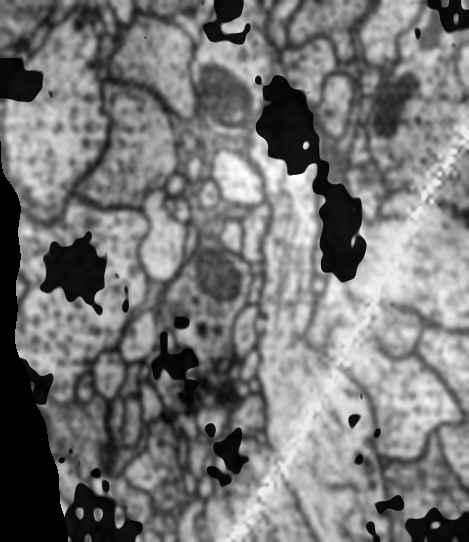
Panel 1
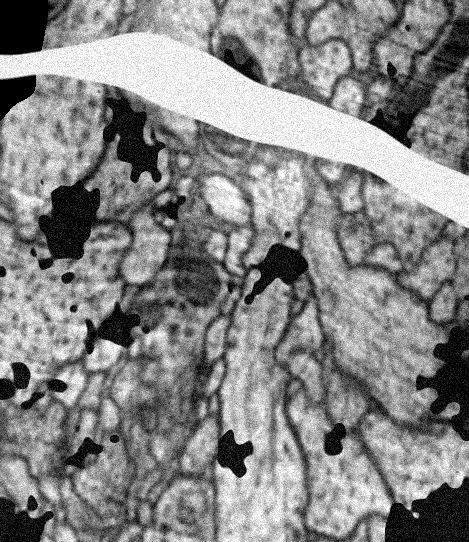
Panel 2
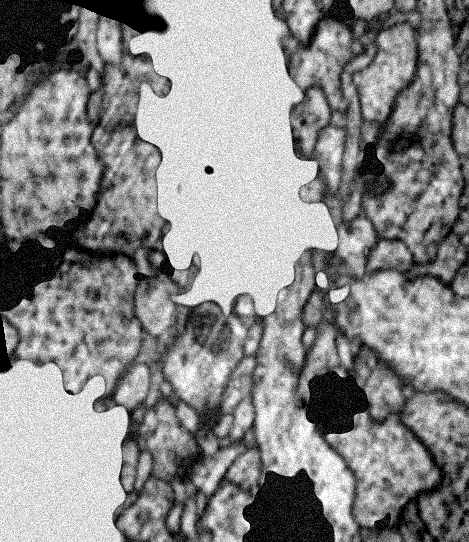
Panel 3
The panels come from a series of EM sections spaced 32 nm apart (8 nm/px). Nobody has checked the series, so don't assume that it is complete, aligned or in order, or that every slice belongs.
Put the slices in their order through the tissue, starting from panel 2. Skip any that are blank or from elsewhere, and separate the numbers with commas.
2, 1, 3

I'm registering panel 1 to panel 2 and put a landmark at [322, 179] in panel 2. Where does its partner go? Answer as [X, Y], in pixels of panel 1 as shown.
[328, 135]

